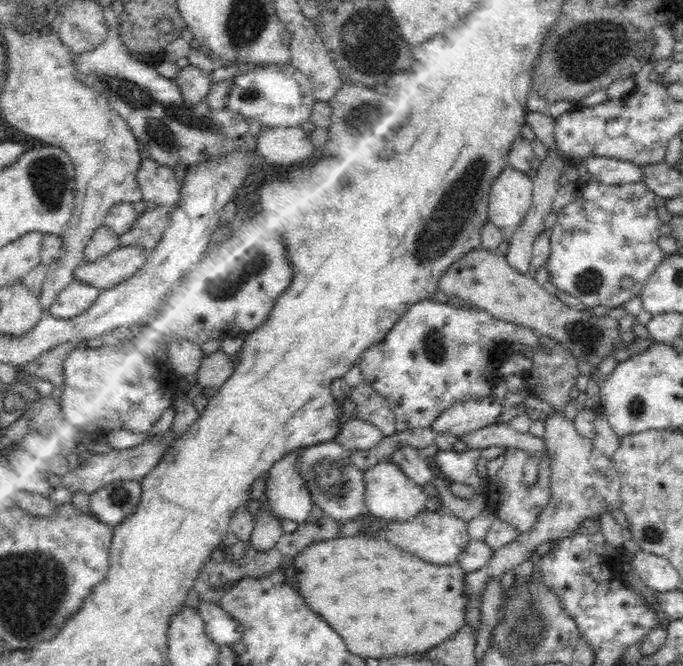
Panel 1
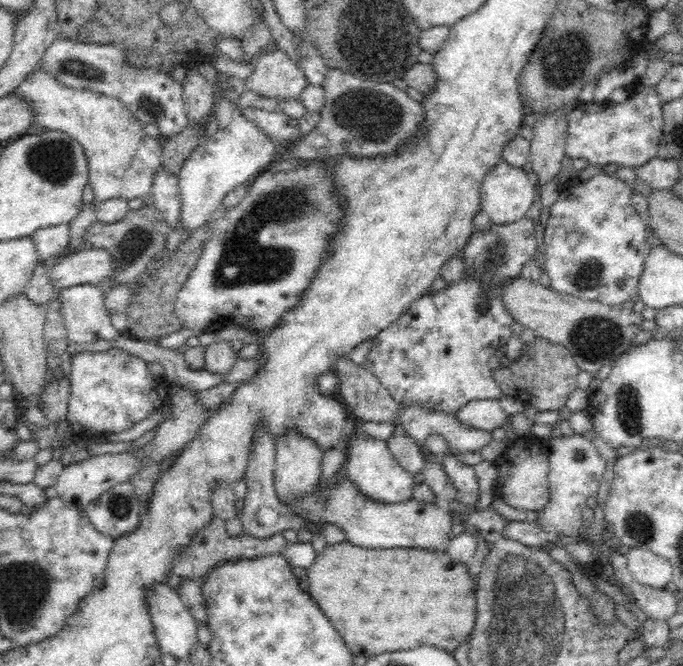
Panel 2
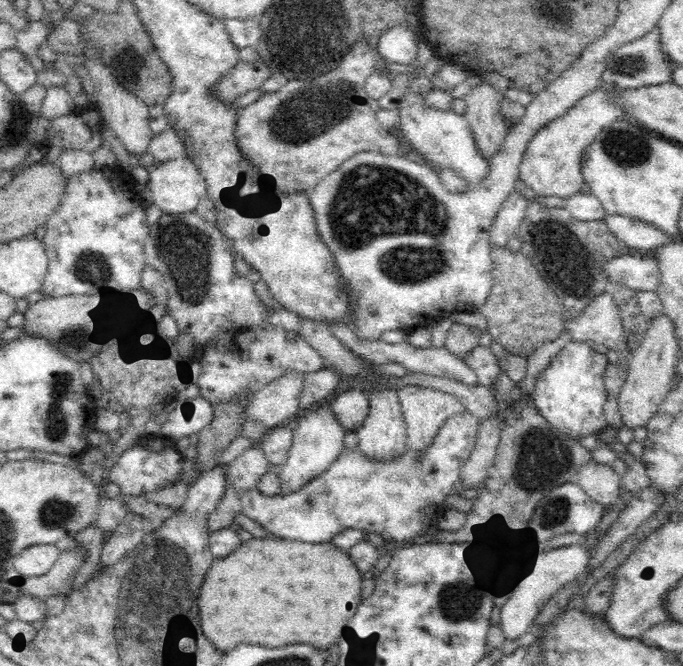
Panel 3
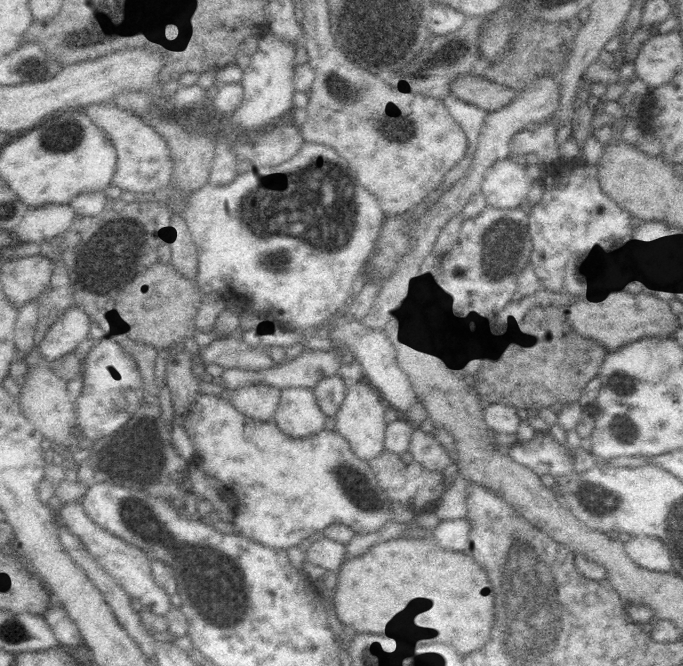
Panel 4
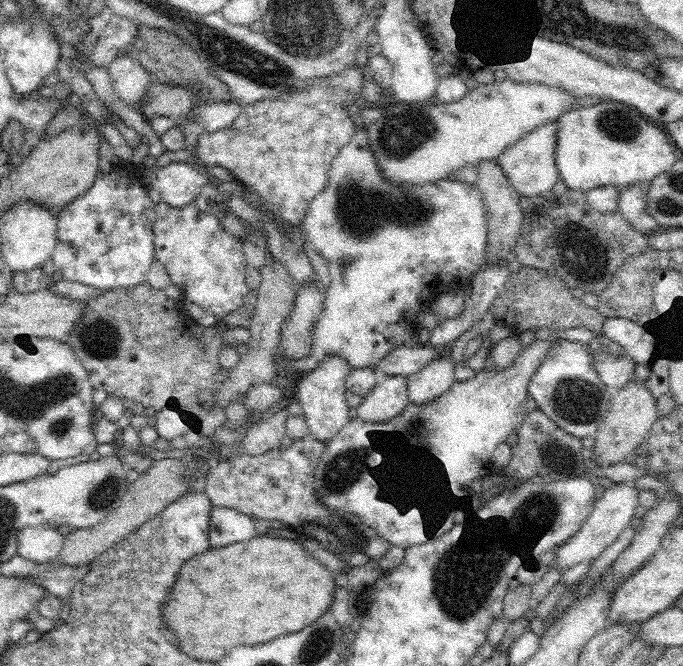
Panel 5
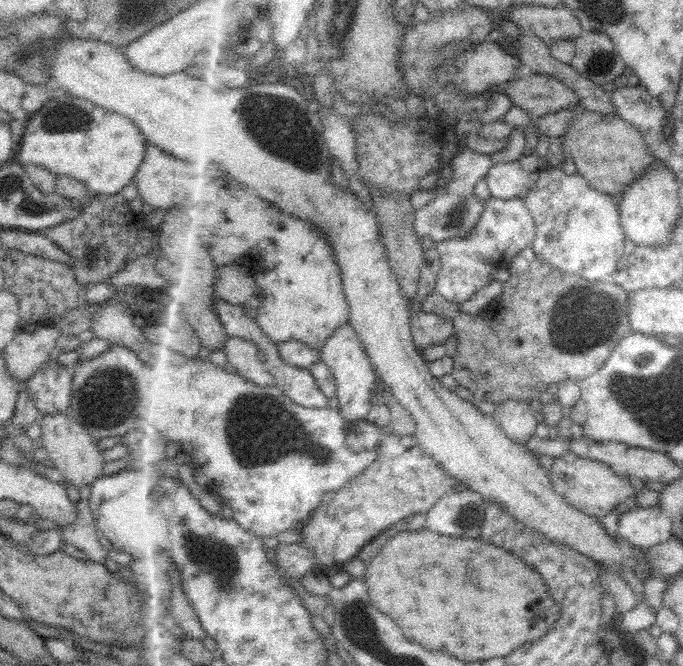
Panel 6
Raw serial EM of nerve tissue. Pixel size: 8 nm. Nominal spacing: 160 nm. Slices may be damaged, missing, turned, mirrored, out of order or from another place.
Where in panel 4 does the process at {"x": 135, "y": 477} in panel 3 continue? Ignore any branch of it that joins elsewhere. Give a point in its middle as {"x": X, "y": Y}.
{"x": 542, "y": 454}

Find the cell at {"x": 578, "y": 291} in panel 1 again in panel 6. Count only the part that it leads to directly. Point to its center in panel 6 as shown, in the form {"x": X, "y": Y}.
{"x": 578, "y": 231}

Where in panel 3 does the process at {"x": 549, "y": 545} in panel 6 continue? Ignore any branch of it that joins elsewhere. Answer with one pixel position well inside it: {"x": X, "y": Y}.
{"x": 132, "y": 637}

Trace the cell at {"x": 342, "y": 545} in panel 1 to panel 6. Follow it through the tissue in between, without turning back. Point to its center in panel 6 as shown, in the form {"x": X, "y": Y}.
{"x": 466, "y": 597}

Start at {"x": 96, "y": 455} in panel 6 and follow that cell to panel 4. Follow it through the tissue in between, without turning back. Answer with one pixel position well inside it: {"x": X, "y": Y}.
{"x": 43, "y": 398}

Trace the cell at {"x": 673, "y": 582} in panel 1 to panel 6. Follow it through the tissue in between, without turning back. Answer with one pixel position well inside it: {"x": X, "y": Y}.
{"x": 643, "y": 528}

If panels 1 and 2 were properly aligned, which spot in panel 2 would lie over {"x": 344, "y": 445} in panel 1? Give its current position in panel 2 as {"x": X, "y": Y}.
{"x": 341, "y": 448}

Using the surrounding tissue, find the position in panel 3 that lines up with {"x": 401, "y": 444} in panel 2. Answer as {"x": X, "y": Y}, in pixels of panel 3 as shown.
{"x": 281, "y": 444}

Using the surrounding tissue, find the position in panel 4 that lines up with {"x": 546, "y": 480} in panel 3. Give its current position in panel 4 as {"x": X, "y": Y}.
{"x": 136, "y": 480}

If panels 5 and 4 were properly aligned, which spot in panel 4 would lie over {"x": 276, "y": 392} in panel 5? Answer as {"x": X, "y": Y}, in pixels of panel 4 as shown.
{"x": 406, "y": 392}

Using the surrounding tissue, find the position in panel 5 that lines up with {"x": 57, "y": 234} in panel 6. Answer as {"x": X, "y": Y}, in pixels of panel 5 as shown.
{"x": 625, "y": 229}

